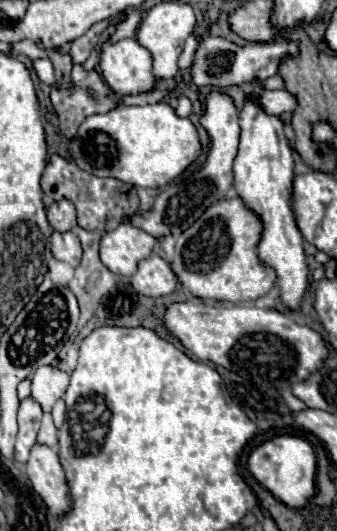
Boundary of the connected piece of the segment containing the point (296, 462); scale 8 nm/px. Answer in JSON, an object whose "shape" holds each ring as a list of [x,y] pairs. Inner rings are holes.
{"shape":[[[275,436],[257,446],[249,456],[249,470],[275,498],[291,508],[303,508],[315,496],[317,458],[311,444],[299,436]]]}

